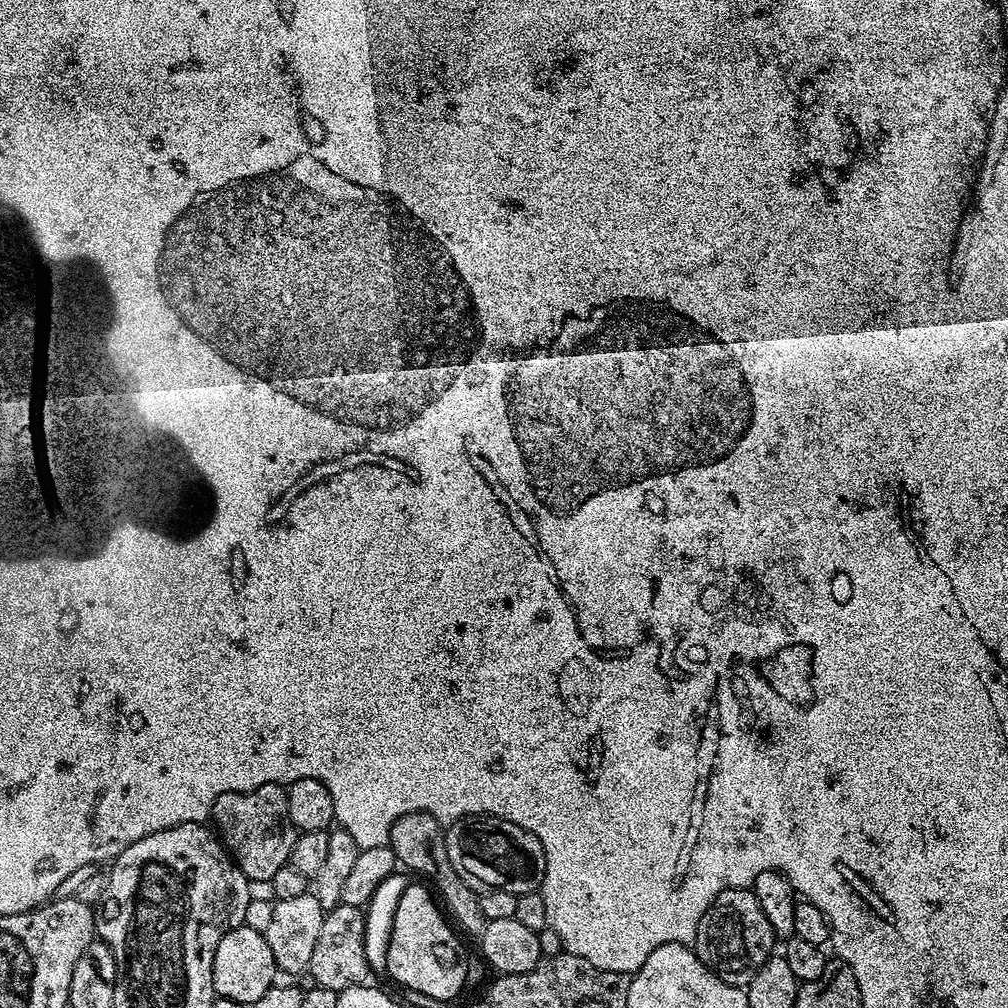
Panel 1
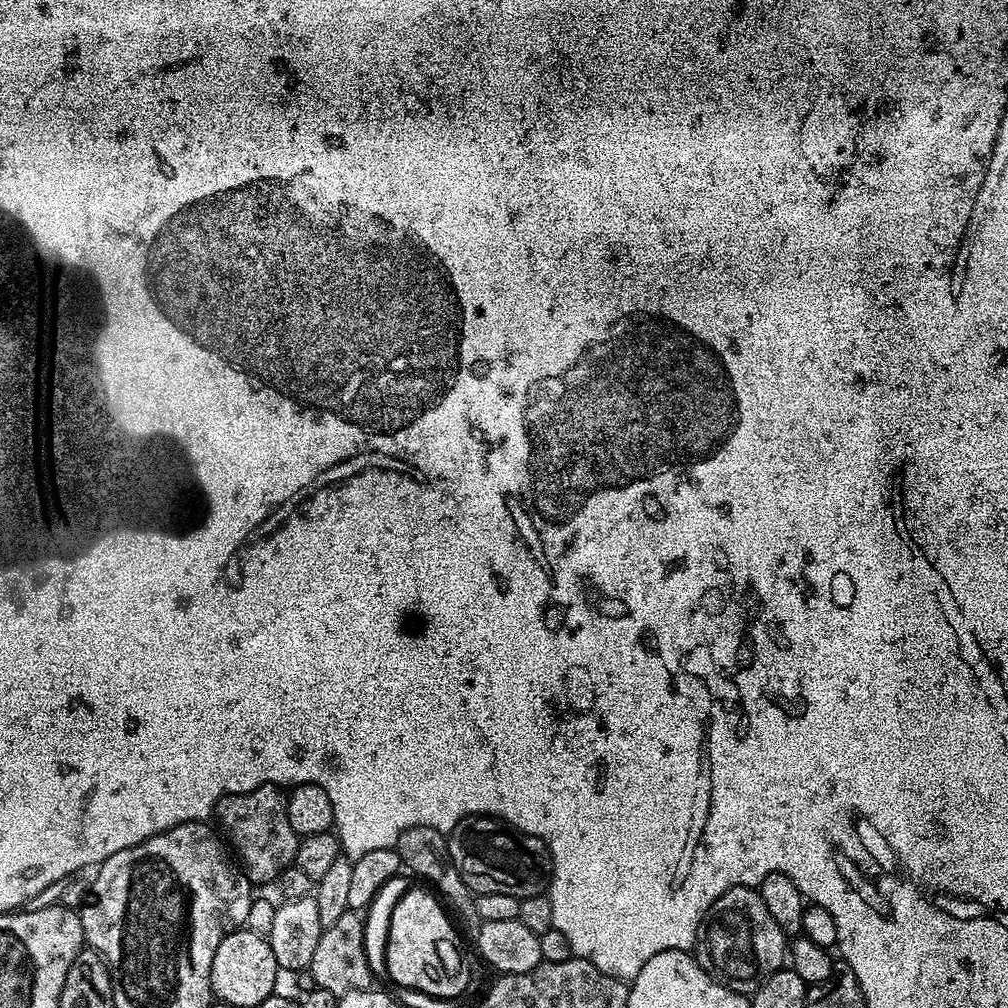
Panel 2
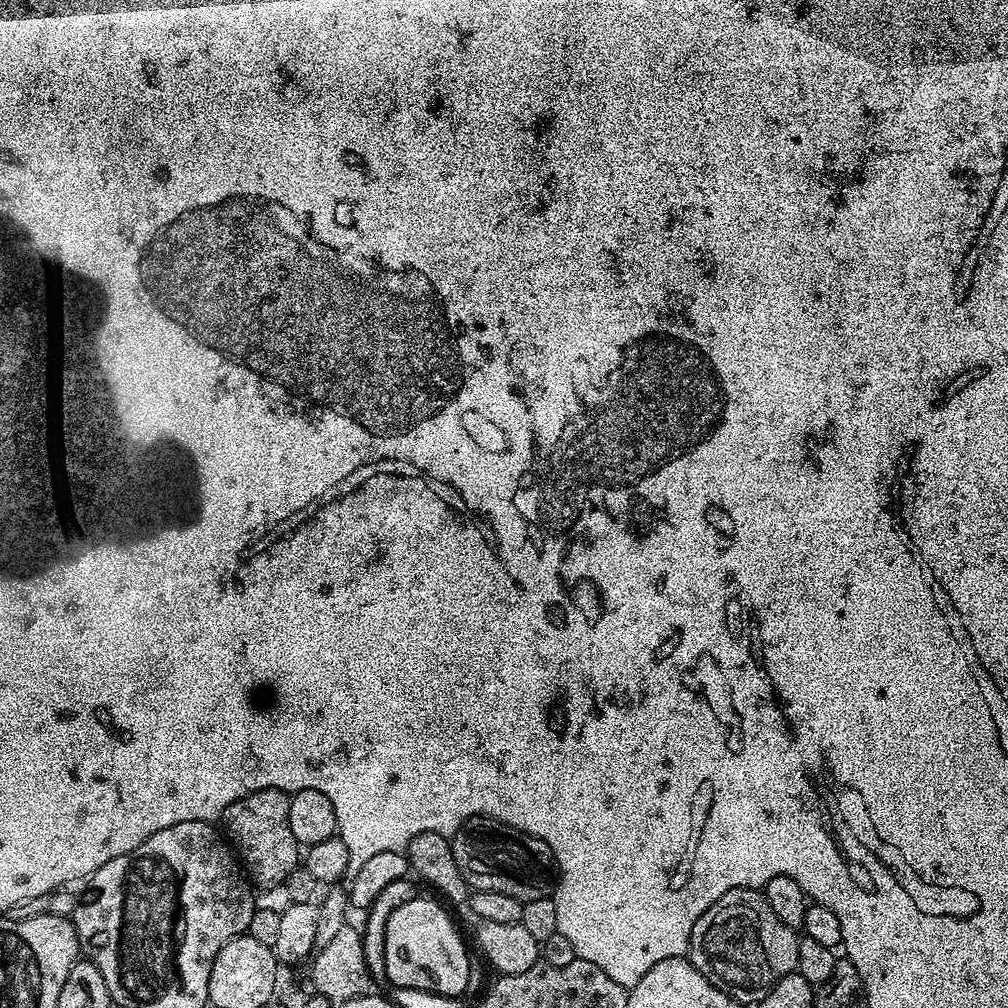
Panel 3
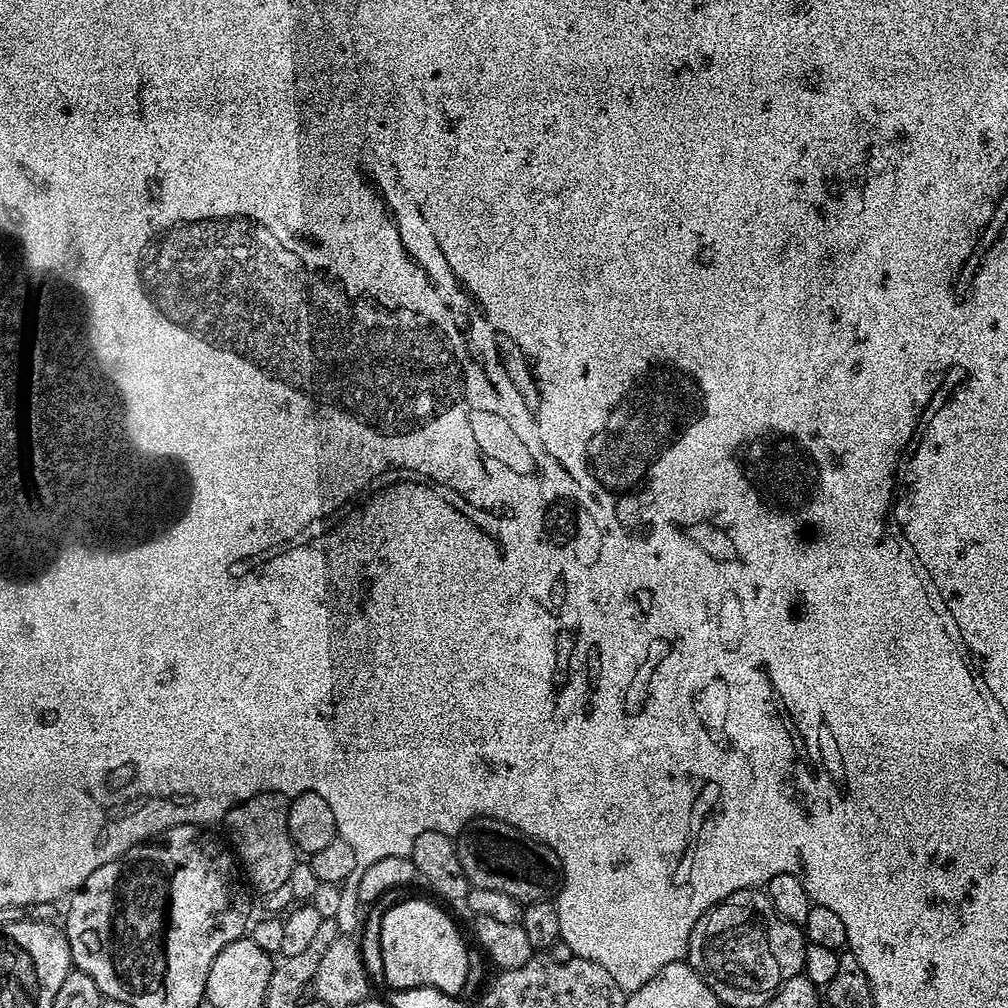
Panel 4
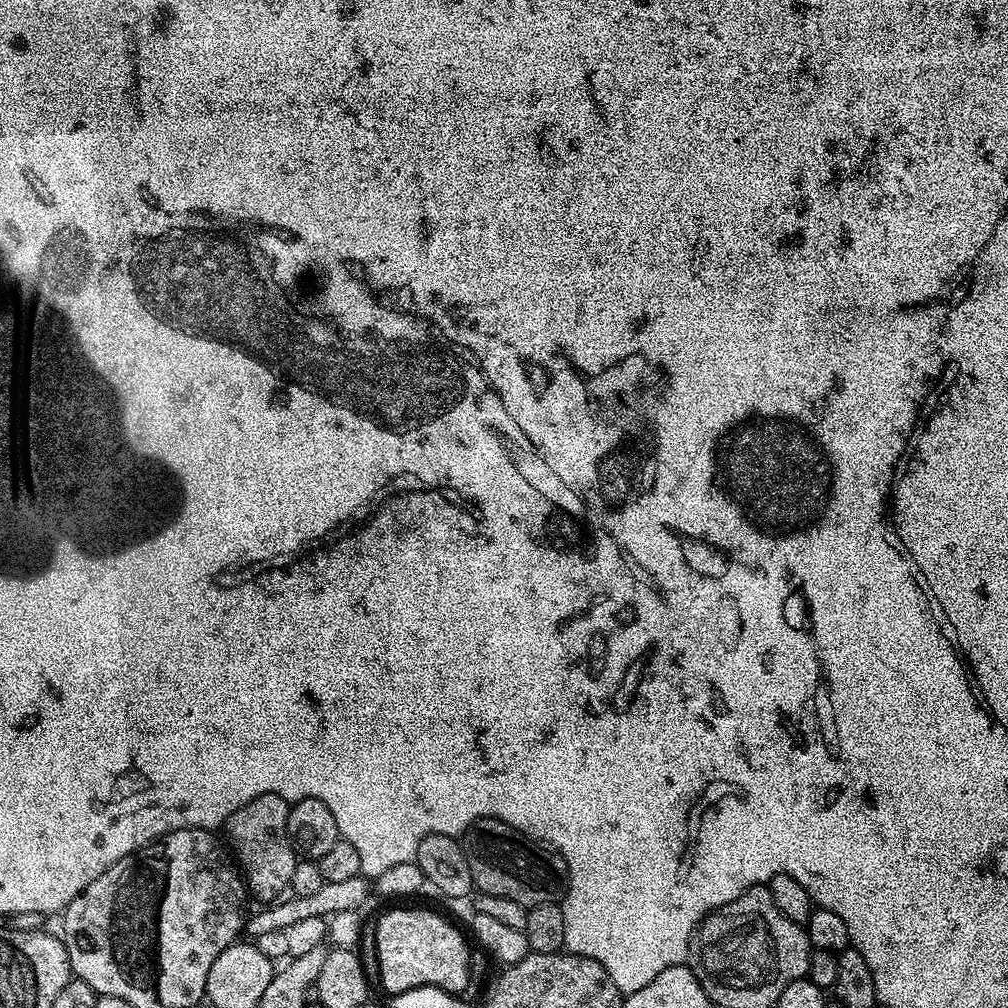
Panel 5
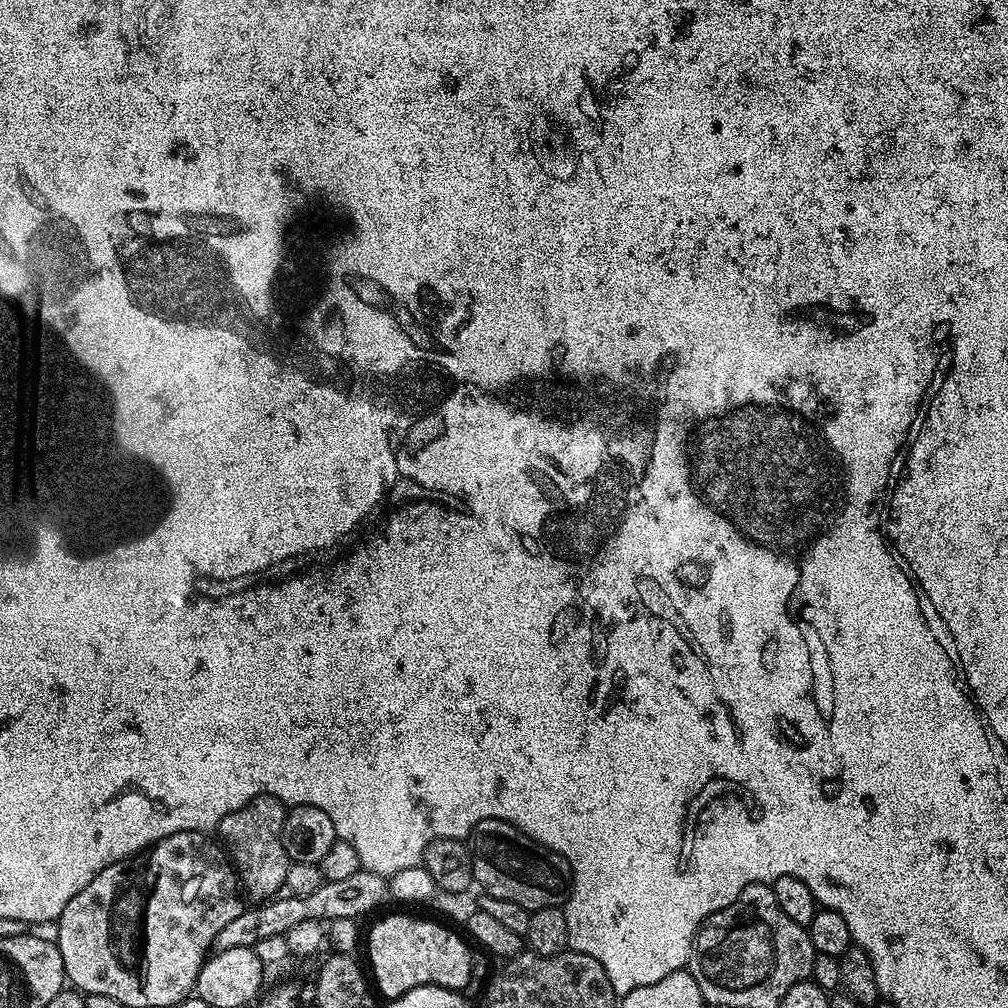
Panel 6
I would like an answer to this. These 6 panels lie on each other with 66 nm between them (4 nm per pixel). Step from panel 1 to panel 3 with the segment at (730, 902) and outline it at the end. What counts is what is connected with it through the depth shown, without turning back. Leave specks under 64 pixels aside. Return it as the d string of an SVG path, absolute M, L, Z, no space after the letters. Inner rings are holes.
M735 888L722 894L694 922L686 956L710 983L734 998L737 1005L756 1006L780 978L796 971L799 941L797 929L788 927L774 914L763 891Z

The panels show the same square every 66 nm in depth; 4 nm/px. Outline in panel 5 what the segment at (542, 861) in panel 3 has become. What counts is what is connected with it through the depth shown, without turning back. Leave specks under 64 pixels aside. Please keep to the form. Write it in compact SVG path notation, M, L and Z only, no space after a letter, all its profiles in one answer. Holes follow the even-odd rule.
M491 818L477 820L463 833L462 843L472 883L480 892L510 898L510 902L518 902L527 909L563 901L568 891L566 862L553 849L522 835L506 822Z

